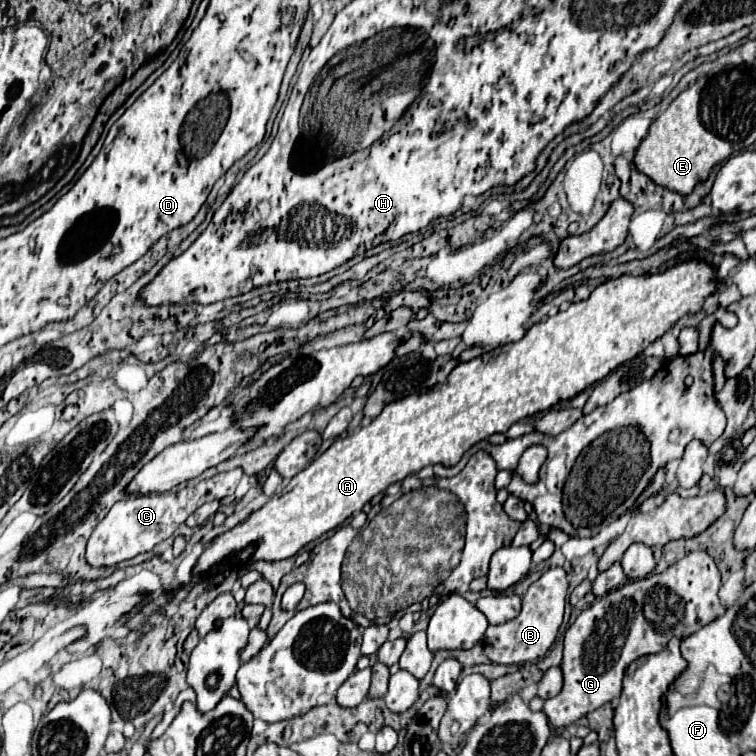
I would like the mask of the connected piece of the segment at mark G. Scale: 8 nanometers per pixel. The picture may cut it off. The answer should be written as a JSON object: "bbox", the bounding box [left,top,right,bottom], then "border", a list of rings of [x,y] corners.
{"bbox":[542,550,726,728],"border":[[[696,550],[660,574],[626,582],[580,612],[564,634],[564,686],[554,698],[548,698],[542,708],[550,724],[556,728],[568,726],[618,698],[622,676],[630,662],[646,654],[656,654],[672,636],[688,638],[722,616],[726,606],[718,596],[720,584],[722,578],[714,558],[706,550]]]}

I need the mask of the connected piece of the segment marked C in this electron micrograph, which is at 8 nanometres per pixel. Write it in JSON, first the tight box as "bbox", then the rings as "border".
{"bbox":[86,468,242,568],"border":[[[242,468],[216,474],[208,480],[198,484],[190,484],[184,490],[172,490],[168,494],[146,494],[146,496],[132,496],[128,500],[120,500],[112,506],[108,516],[94,528],[88,546],[86,546],[86,562],[94,568],[116,566],[118,562],[130,560],[136,554],[152,550],[156,544],[170,538],[186,518],[198,510],[202,504],[220,500],[224,496],[232,496],[238,482],[242,478]]]}

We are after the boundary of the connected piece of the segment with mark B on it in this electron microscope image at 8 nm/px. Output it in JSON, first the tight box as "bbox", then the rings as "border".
{"bbox":[482,568,568,664],"border":[[[550,568],[548,572],[544,572],[536,582],[530,584],[528,592],[522,596],[522,610],[516,618],[504,624],[488,626],[482,640],[486,656],[496,664],[522,664],[544,656],[552,646],[558,628],[562,624],[566,592],[568,592],[568,580],[564,568]]]}

